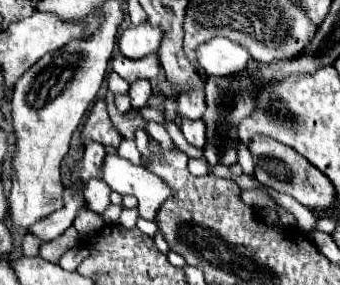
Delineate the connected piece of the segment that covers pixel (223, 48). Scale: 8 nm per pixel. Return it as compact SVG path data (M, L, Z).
M212 38L210 42L204 42L204 46L198 48L196 56L204 72L214 76L238 74L252 58L242 44L236 44L230 38Z

